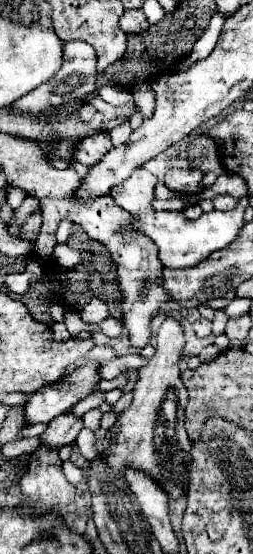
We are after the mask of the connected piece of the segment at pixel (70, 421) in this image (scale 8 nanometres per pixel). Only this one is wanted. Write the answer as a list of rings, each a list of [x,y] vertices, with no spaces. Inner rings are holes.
[[[67,411],[49,421],[45,433],[41,435],[41,441],[51,447],[63,447],[67,443],[73,443],[81,429],[83,429],[81,417],[73,415],[73,411]]]

